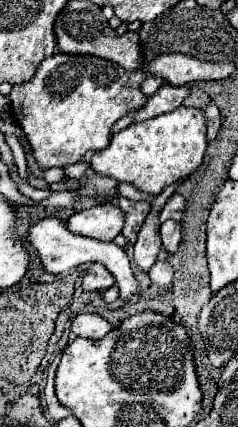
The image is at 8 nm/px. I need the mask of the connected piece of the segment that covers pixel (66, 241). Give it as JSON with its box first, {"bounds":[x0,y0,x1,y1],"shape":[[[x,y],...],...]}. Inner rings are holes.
{"bounds":[29,219,139,299],"shape":[[[43,219],[43,221],[37,221],[31,231],[29,231],[29,243],[39,251],[39,257],[41,257],[41,263],[43,267],[57,275],[57,273],[63,273],[67,269],[73,269],[77,265],[83,265],[83,263],[103,263],[111,273],[113,277],[117,279],[117,285],[121,289],[119,297],[121,299],[131,299],[139,293],[139,283],[131,271],[131,265],[129,265],[129,259],[125,255],[125,251],[121,247],[117,247],[115,243],[105,243],[105,241],[97,241],[97,239],[89,239],[89,237],[81,237],[81,235],[73,235],[69,233],[69,229],[65,227],[65,223],[61,219]]]}

